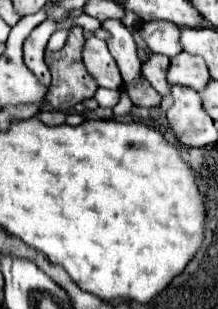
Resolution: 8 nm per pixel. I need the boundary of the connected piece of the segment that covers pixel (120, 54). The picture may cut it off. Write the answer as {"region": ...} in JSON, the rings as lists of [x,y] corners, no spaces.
{"region":[[[106,20],[102,24],[102,28],[106,28],[110,32],[110,40],[108,40],[108,50],[112,54],[112,58],[116,60],[122,80],[124,84],[140,84],[142,78],[142,62],[138,58],[136,52],[136,44],[132,38],[132,32],[128,28],[124,28],[124,24],[120,24],[118,20]]]}

